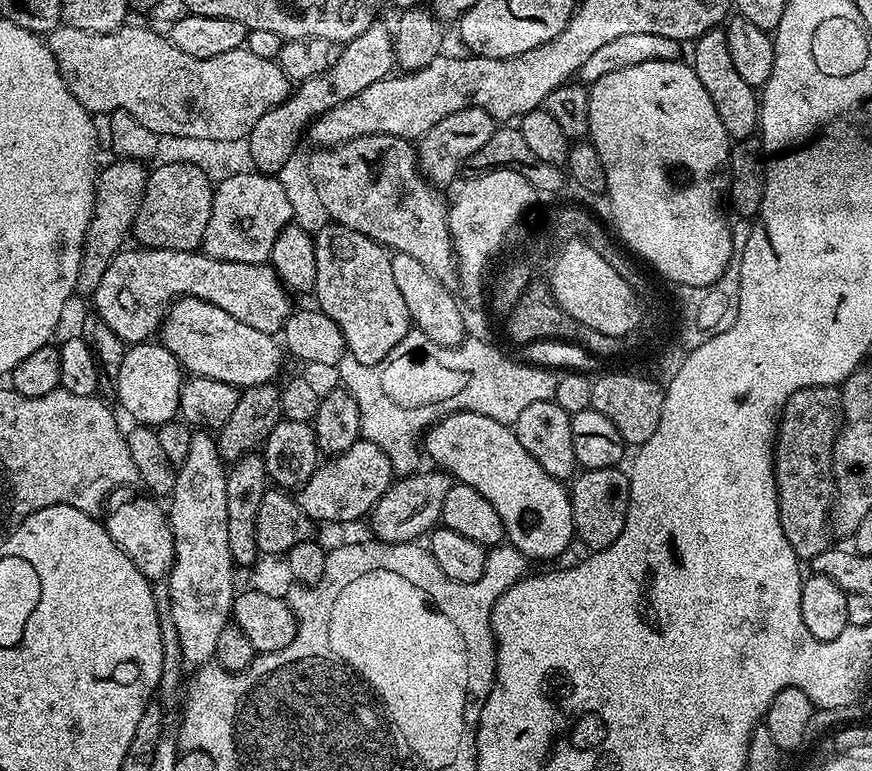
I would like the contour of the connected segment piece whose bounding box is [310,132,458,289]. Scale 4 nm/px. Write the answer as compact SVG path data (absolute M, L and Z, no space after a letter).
M379 132L313 153L315 189L335 223L366 234L392 252L418 258L442 286L457 287L456 251L448 225L450 204L421 171L413 141Z

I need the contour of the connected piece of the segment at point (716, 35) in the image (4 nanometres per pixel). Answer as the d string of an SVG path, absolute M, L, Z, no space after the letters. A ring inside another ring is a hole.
M723 27L711 28L706 34L696 37L691 48L692 68L698 74L698 82L706 86L706 94L710 94L710 102L714 102L714 110L718 110L718 118L722 118L722 126L726 126L728 137L737 141L757 135L760 126L758 92L738 75L738 70L734 70L734 61L730 59L730 45L726 42Z

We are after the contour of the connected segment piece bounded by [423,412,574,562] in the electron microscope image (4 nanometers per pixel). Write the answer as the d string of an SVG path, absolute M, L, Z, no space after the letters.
M452 412L449 416L444 416L436 421L431 428L423 433L423 436L424 452L436 463L433 465L439 466L443 471L451 474L459 483L465 484L466 486L474 486L474 490L478 490L478 494L482 494L482 498L486 498L486 502L490 502L490 506L494 506L494 510L498 510L498 518L502 518L502 526L504 527L504 535L507 543L513 544L523 556L528 557L529 561L552 560L555 556L560 556L567 550L568 543L573 543L572 497L569 489L565 487L561 481L555 480L550 474L546 474L546 470L542 470L542 466L538 466L538 462L534 462L534 458L530 458L526 446L522 446L522 442L518 442L515 431L513 431L509 425L498 422L494 418L486 418L482 414L474 414L473 412Z

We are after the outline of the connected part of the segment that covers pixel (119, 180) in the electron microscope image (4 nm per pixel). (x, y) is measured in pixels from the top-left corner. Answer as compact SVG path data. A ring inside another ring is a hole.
M116 158L112 162L113 164L108 164L105 168L103 165L99 169L96 177L94 210L90 226L84 235L84 253L78 270L76 292L88 297L98 290L98 282L102 282L106 266L110 266L113 258L129 243L128 236L130 240L148 181L149 169L141 161Z

